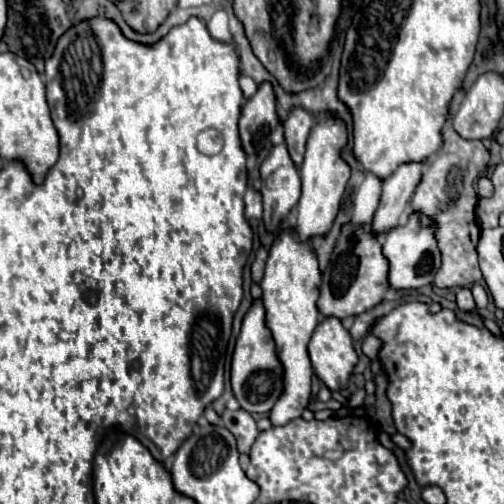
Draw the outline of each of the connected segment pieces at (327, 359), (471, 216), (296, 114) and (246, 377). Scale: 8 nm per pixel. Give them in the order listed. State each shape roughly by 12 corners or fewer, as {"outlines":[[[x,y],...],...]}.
{"outlines":[[[323,318],[309,342],[317,378],[349,386],[357,364],[351,334]],[[451,124],[423,166],[411,208],[441,252],[433,286],[481,282],[475,180],[489,164],[479,140]],[[295,108],[289,112],[285,142],[293,164],[303,164],[305,144],[315,118]],[[261,302],[243,318],[231,360],[241,408],[267,414],[283,366]]]}

